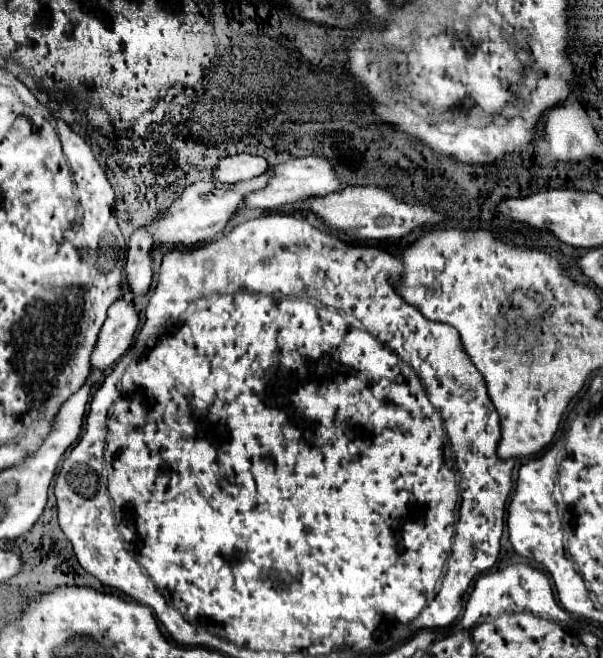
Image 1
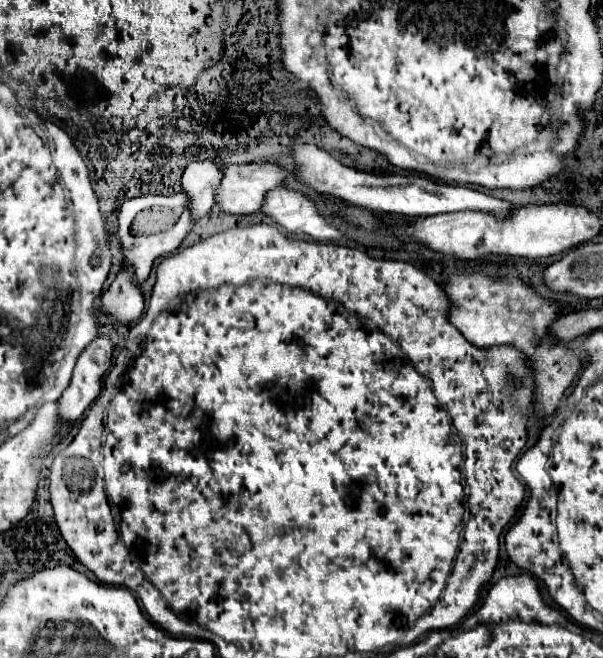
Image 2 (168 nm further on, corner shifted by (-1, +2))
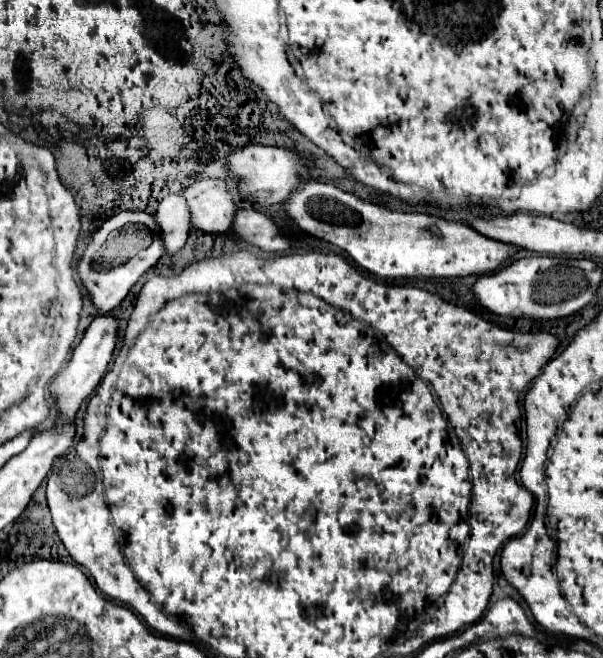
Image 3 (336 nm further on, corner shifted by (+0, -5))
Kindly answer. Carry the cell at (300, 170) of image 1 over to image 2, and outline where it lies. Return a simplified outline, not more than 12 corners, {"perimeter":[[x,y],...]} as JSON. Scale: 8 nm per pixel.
{"perimeter":[[271,163],[227,165],[217,205],[229,215],[259,211],[285,173]]}

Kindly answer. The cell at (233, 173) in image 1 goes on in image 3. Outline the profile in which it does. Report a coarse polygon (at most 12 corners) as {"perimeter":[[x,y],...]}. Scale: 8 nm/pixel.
{"perimeter":[[180,192],[156,210],[156,232],[168,254],[178,252],[192,228],[190,208]]}

